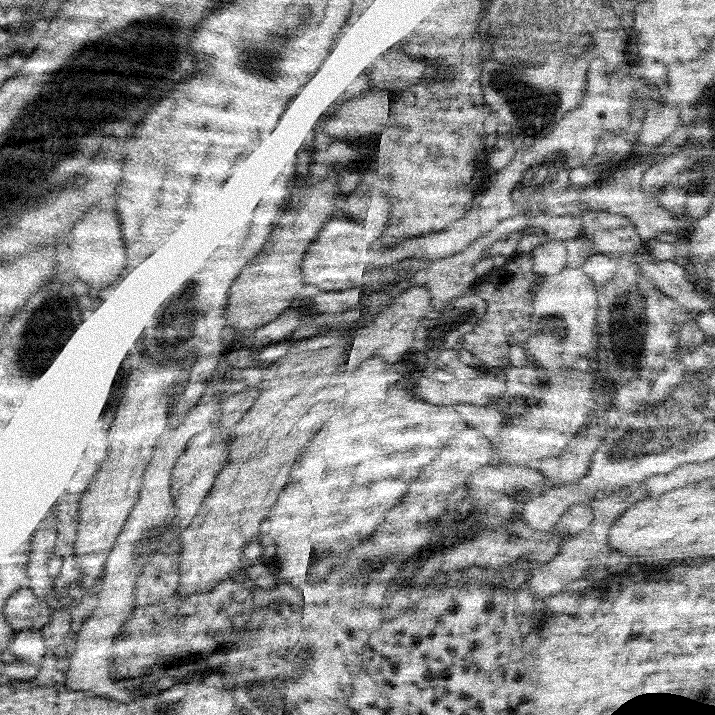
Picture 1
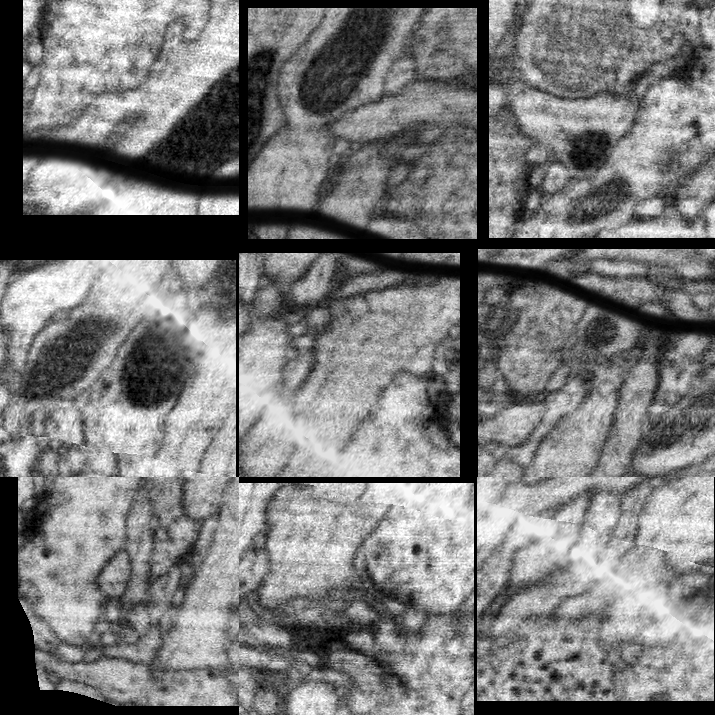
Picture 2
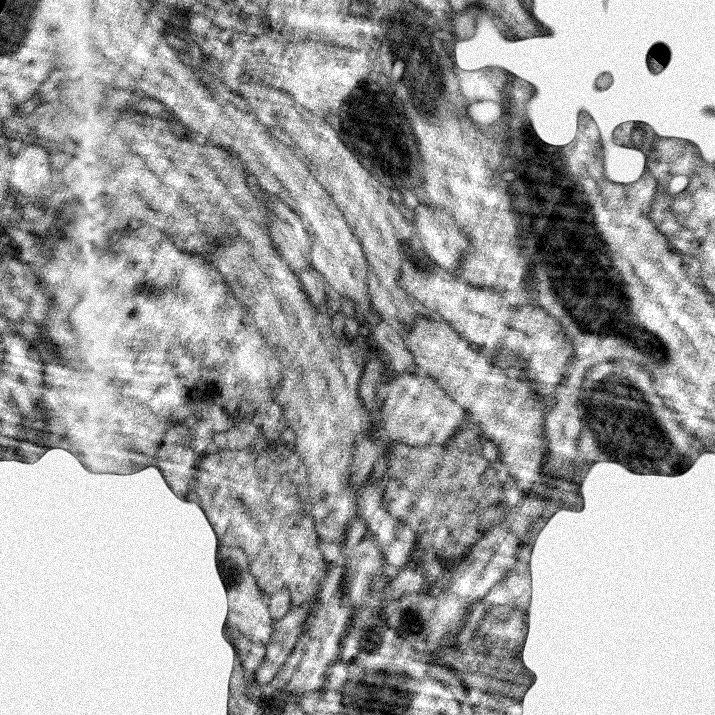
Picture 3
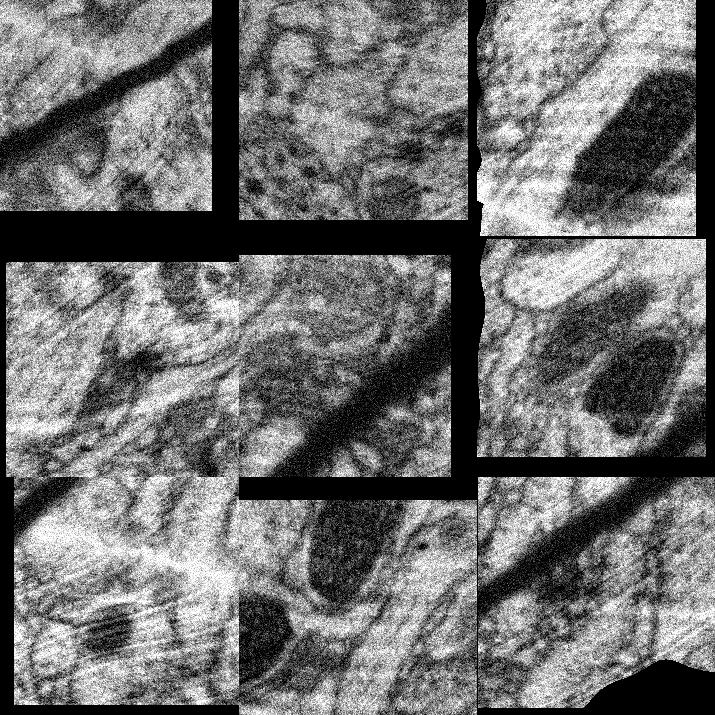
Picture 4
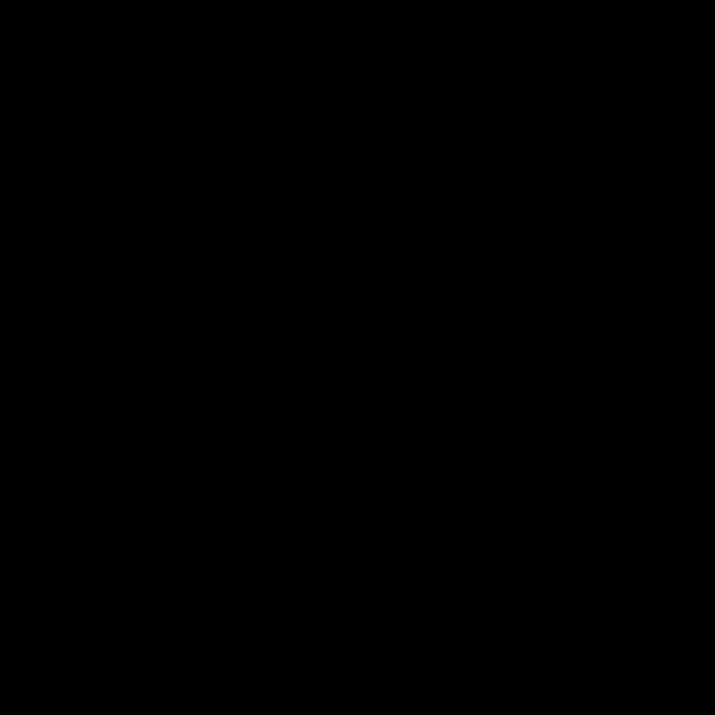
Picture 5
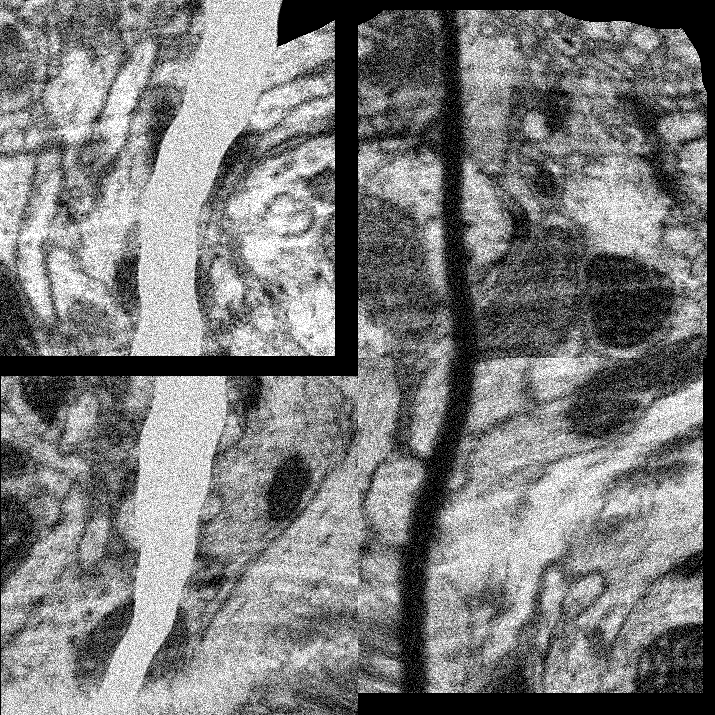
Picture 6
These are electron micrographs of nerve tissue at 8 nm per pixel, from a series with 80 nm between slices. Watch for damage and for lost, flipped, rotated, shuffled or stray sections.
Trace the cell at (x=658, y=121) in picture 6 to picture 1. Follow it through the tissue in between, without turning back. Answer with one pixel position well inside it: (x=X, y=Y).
(x=23, y=611)

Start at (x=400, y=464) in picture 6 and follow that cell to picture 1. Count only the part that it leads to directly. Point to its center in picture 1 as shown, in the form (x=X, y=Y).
(x=345, y=257)

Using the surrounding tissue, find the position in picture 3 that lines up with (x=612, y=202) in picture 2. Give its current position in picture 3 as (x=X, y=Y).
(x=363, y=633)

